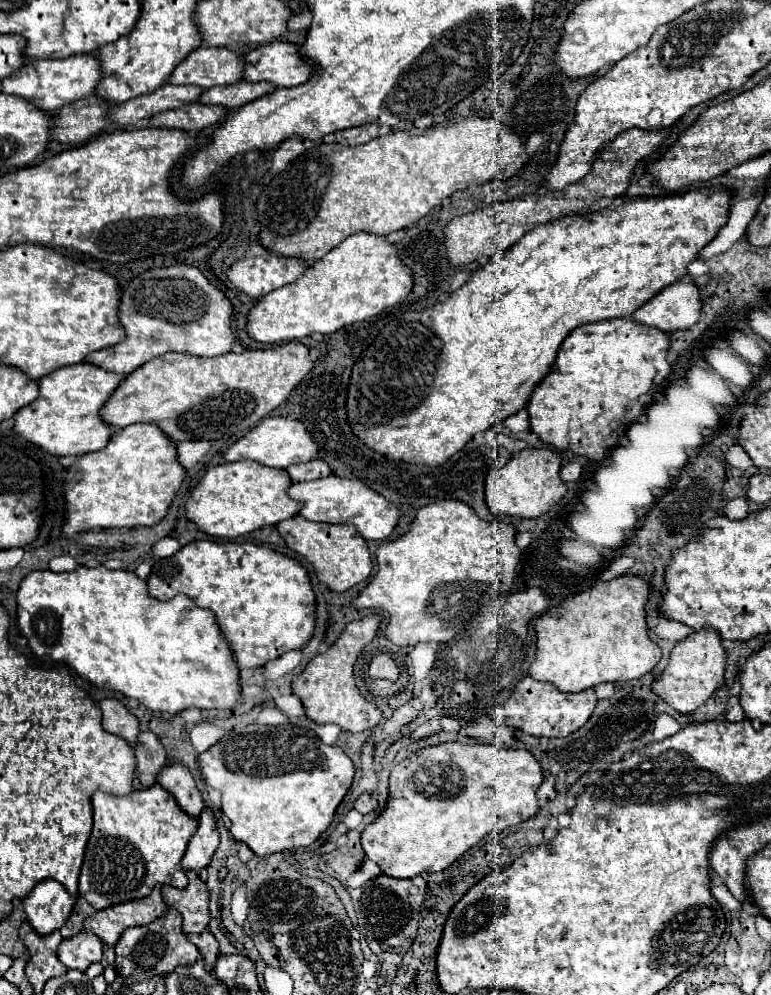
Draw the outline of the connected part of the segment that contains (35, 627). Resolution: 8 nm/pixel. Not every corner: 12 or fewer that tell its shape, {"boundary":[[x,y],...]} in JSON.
{"boundary":[[103,564],[31,572],[37,658],[151,712],[231,708],[215,616]]}

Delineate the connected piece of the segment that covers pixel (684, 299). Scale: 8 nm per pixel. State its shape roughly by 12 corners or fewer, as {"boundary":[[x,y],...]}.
{"boundary":[[691,282],[655,294],[631,320],[661,332],[691,328],[701,294]]}

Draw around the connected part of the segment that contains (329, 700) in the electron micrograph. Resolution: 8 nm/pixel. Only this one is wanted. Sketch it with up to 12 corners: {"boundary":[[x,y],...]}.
{"boundary":[[381,618],[347,624],[291,690],[309,720],[365,732],[381,712],[353,680]]}

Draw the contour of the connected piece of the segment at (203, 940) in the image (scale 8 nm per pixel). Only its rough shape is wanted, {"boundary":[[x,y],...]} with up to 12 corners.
{"boundary":[[211,932],[189,934],[199,948],[205,968],[213,972],[219,944]]}

